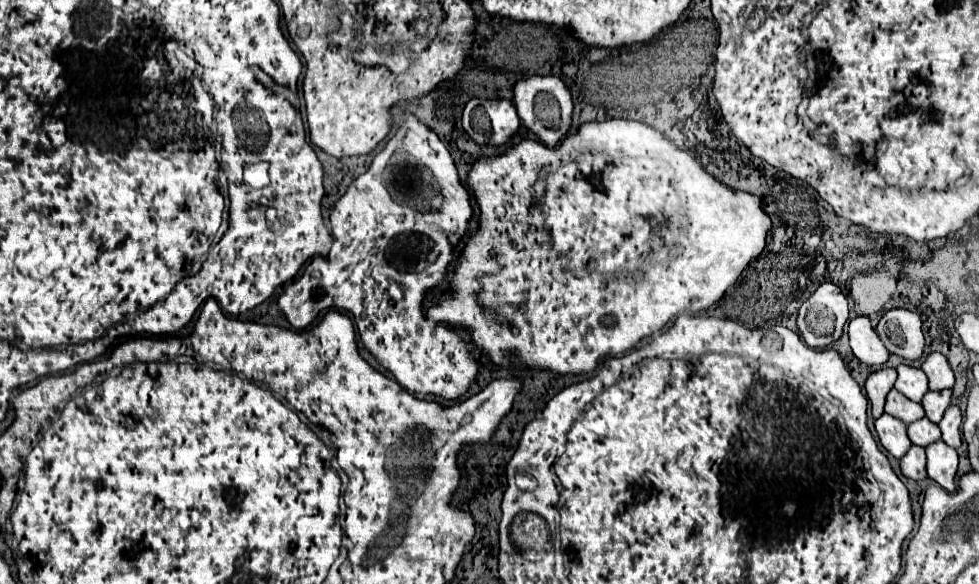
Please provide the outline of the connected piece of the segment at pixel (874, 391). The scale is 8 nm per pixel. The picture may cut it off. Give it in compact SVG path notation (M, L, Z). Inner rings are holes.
M881 368L881 370L869 374L869 378L865 382L865 392L867 392L867 398L871 402L873 418L879 418L883 414L885 396L893 388L895 378L897 378L895 368Z

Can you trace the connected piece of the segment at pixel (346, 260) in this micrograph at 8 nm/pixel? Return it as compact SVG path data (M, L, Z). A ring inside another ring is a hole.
M403 112L403 124L397 128L395 136L385 144L385 148L375 154L373 162L361 174L353 184L347 188L347 192L337 200L333 212L331 212L331 236L333 244L327 256L313 256L307 264L303 276L299 282L291 284L281 296L279 296L279 308L287 316L293 328L301 330L309 326L319 312L337 308L347 310L355 318L355 324L361 332L361 340L365 342L367 350L397 378L397 382L409 390L419 394L435 394L443 398L457 398L475 380L477 374L477 362L469 356L467 342L461 340L461 336L443 324L431 324L425 320L421 310L421 300L427 288L437 286L445 280L449 262L453 260L453 248L457 246L459 238L467 232L467 222L473 214L473 208L469 204L469 192L461 184L457 176L457 168L453 164L453 158L441 138L431 132L429 126L425 126L417 116L411 112ZM405 130L411 130L411 154L429 166L429 170L435 176L435 182L439 184L439 204L433 206L429 212L419 212L411 206L403 206L395 202L389 194L389 190L383 184L383 170L395 152L399 144L403 144L401 136Z

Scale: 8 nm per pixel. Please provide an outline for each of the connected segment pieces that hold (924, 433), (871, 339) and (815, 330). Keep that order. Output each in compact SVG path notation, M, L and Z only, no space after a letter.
M927 416L921 418L921 420L917 420L917 422L913 422L913 424L909 424L909 426L907 426L907 432L909 432L911 442L917 444L917 446L923 446L923 448L925 448L927 444L931 444L931 442L941 440L939 426L937 426L935 422L931 422Z
M867 316L853 318L847 326L847 334L849 334L851 350L861 362L869 366L881 366L887 362L889 350L883 346L879 336L875 334Z
M823 282L799 308L797 328L811 348L825 348L843 334L847 318L845 294L833 282Z

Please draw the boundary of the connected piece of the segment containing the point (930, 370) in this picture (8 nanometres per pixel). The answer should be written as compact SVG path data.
M931 352L927 354L925 362L921 364L923 372L929 378L929 390L943 390L943 388L953 388L955 376L953 370L947 362L947 358L941 352Z

